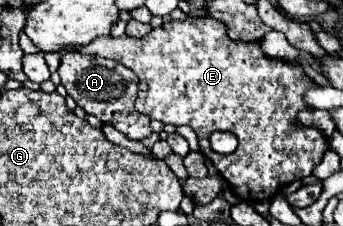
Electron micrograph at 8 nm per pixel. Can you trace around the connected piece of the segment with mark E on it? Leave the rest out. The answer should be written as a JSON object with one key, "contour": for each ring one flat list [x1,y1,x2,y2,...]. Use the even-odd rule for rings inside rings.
{"contour":[[187,17,185,21,169,21,161,27,153,29,143,39,133,39,129,35,123,37,101,37,89,43,89,47,77,47,79,53,99,55,107,59,115,59,125,67,133,69,139,77,139,97,135,101,137,111,159,119,171,125,189,125,199,139,201,153,213,163,219,175,229,183,229,187,247,203,273,199,285,185,295,179,303,179,311,175,313,167,321,161,327,139,321,131,313,127,297,127,295,117,305,109,303,91,307,85,315,83,305,75,301,65,289,65,281,59,269,59,261,53,257,43,241,43,231,41,227,37,227,29,213,17],[213,131,231,131,239,139,239,147,231,155,219,155,209,145,209,135]]}

